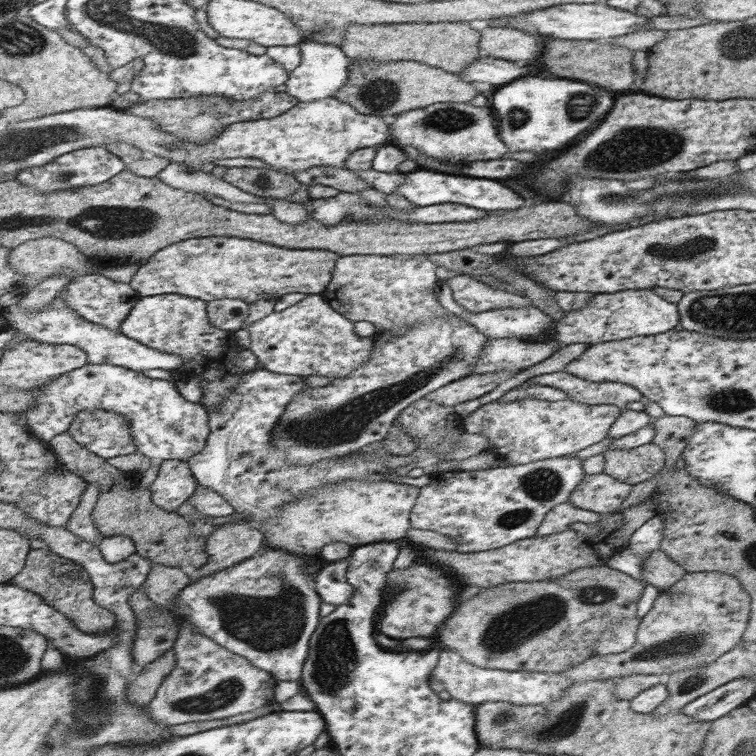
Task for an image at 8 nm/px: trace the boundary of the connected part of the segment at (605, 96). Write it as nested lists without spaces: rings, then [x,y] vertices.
[[[528,75],[499,86],[492,96],[492,110],[502,124],[502,138],[510,152],[544,152],[576,144],[600,124],[602,114],[612,112],[612,92],[572,80],[544,80]]]

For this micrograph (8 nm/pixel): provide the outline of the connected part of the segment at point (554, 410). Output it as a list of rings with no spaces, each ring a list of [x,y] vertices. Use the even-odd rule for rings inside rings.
[[[526,398],[502,404],[492,401],[470,413],[464,419],[463,429],[472,434],[486,435],[491,449],[514,465],[527,465],[529,462],[574,454],[604,440],[622,412],[614,404],[587,405],[570,399],[550,402]]]

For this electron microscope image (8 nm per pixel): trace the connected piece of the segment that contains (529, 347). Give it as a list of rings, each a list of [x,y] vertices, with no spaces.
[[[518,338],[488,339],[486,345],[478,355],[478,361],[470,365],[470,373],[494,374],[494,372],[518,372],[540,364],[562,347],[554,340],[552,342],[522,342]]]

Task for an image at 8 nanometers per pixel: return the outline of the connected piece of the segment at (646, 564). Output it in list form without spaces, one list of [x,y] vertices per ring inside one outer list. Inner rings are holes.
[[[650,552],[643,560],[641,576],[646,582],[663,591],[676,585],[684,577],[684,570],[680,564],[670,560],[665,552]]]

